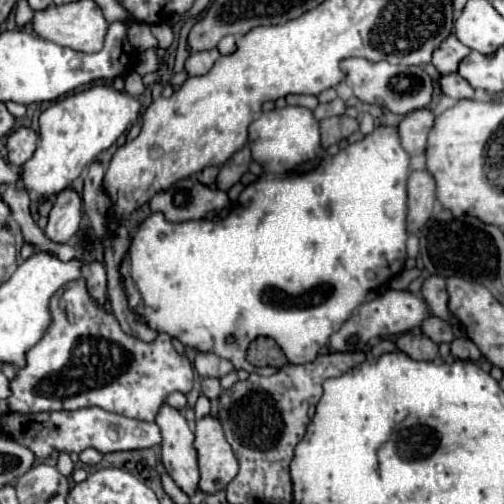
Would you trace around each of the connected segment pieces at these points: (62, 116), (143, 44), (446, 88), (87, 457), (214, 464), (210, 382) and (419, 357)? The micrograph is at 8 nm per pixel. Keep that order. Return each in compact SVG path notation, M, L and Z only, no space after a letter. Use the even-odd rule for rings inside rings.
M94 85L56 101L40 115L40 141L32 159L20 167L20 185L38 195L56 195L64 191L96 155L118 141L128 125L138 119L140 109L142 103L138 97L108 85Z
M130 23L128 27L128 43L138 51L146 51L150 47L156 47L156 37L150 33L150 25L148 23Z
M452 73L452 75L446 75L440 79L440 85L442 85L442 91L444 95L460 101L460 99L474 99L474 89L472 85L460 77L458 73Z
M84 449L82 453L80 453L80 461L84 463L84 465L98 465L100 463L100 459L102 459L102 453L100 451L96 451L96 449Z
M204 417L196 421L194 449L198 453L202 493L216 493L224 489L238 473L236 457L224 439L220 421L216 417Z
M204 379L202 381L202 395L206 395L210 401L218 399L220 393L222 393L222 389L220 389L220 381L218 379Z
M404 333L398 337L396 347L416 361L434 361L438 357L438 345L422 333Z

